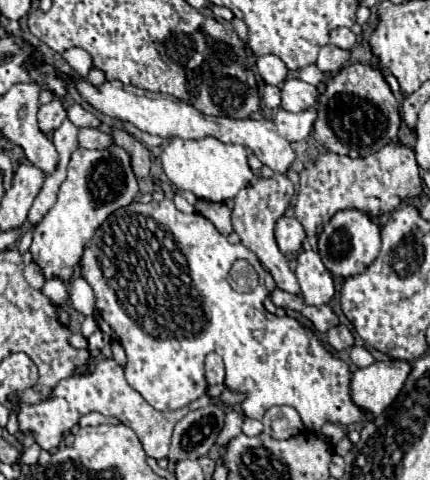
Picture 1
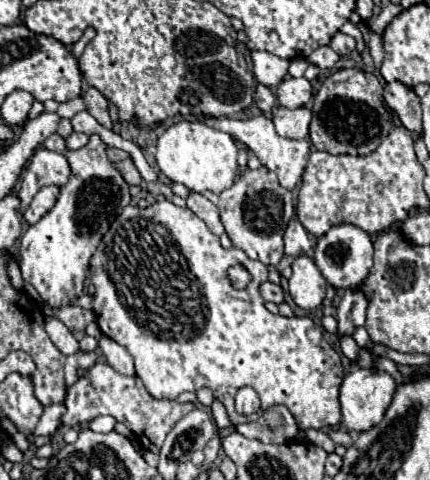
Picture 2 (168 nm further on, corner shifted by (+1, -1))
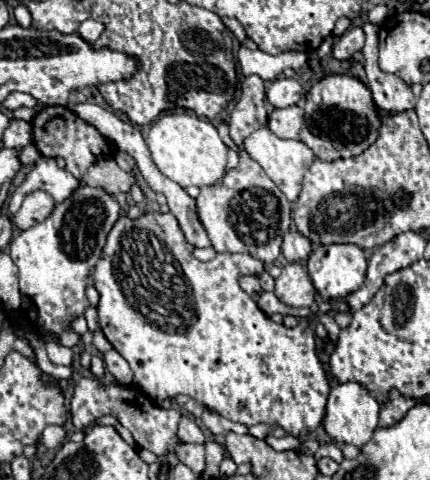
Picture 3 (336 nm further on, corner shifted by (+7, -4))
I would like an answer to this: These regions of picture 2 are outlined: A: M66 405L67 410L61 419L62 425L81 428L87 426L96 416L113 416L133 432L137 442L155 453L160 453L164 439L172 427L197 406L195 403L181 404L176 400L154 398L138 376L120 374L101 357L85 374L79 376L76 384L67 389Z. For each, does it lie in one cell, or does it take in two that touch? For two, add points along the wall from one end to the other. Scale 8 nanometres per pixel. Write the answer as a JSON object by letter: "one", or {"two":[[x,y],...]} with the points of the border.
{"A":"one"}

